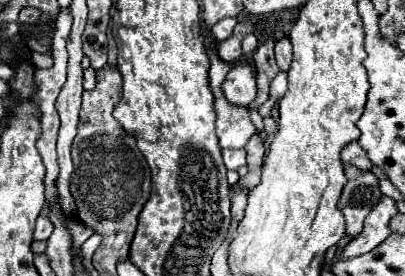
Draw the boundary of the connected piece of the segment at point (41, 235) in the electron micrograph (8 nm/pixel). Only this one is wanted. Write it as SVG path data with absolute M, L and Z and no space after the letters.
M38 216L36 220L36 230L34 230L34 240L48 240L54 230L54 224L50 222L48 216Z

